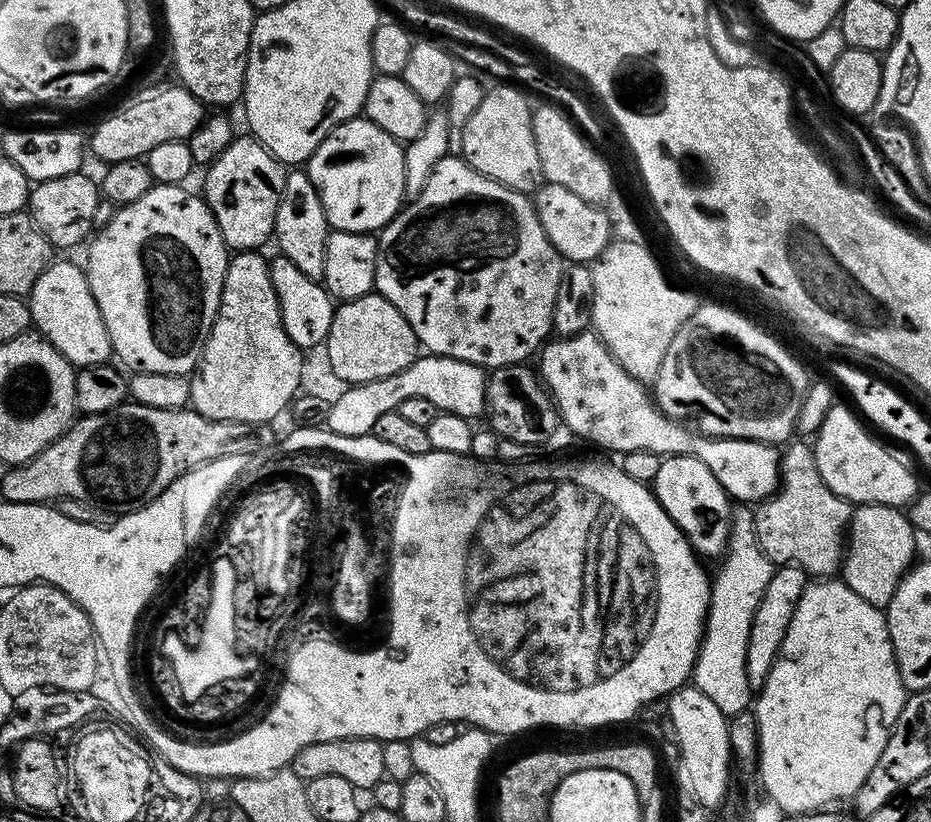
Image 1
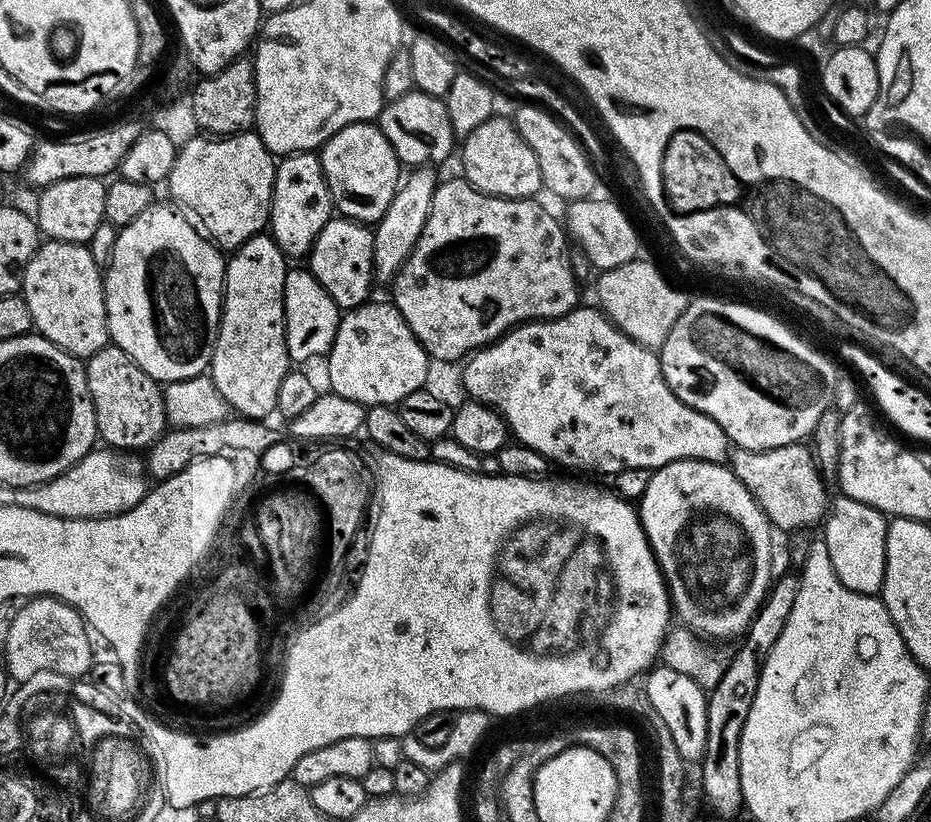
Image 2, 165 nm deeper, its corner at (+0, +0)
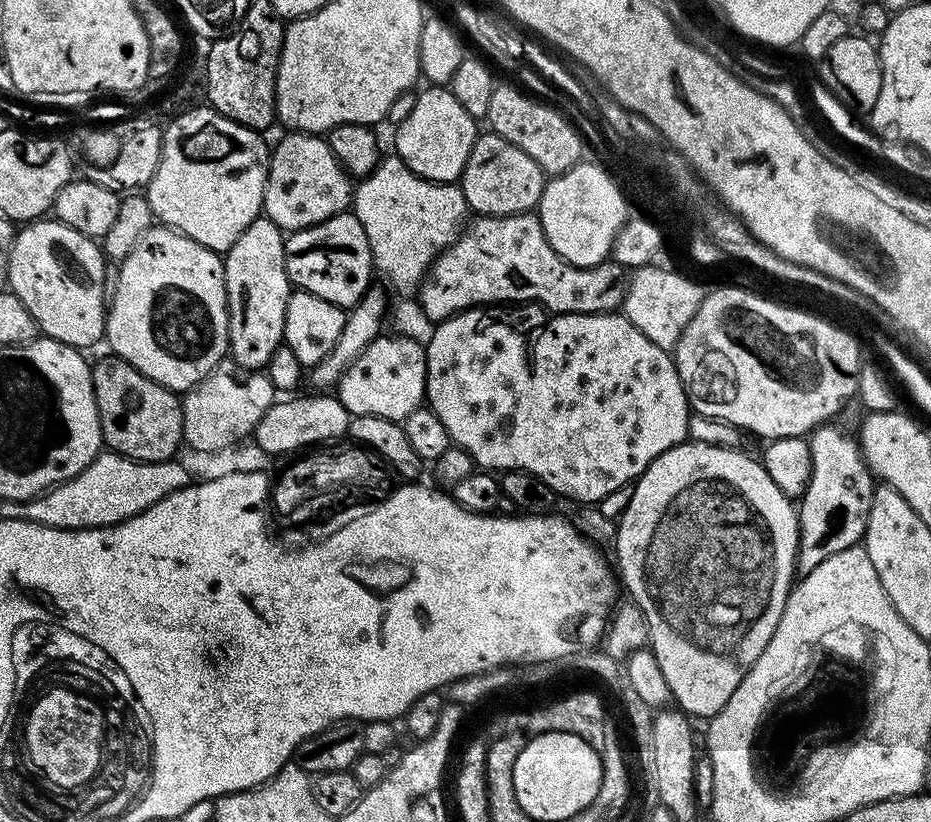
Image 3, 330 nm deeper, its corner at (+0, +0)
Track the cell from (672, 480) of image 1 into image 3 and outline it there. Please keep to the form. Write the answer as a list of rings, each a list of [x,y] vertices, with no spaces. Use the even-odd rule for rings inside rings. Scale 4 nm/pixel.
[[[685,442],[676,448],[666,450],[656,461],[649,466],[635,481],[630,506],[622,513],[616,524],[616,564],[619,579],[628,587],[627,594],[632,603],[640,608],[648,623],[648,644],[650,651],[658,658],[658,666],[662,666],[662,674],[672,691],[672,700],[677,704],[679,711],[689,717],[704,716],[711,718],[719,714],[722,706],[730,702],[730,694],[738,690],[742,678],[758,662],[762,650],[770,642],[778,622],[782,618],[782,610],[786,606],[786,598],[792,592],[792,585],[797,579],[796,551],[800,545],[800,518],[795,503],[778,486],[774,486],[774,478],[766,474],[763,463],[759,459],[751,460],[740,448],[723,448]]]

